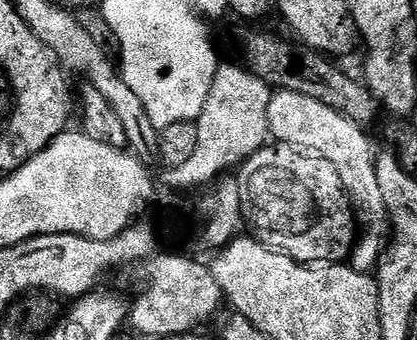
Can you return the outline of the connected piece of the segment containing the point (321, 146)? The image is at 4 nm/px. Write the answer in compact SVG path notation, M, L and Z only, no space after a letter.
M279 90L269 102L269 126L270 135L276 141L305 148L308 152L318 152L337 166L343 185L351 196L357 224L361 229L355 241L355 250L349 257L350 267L356 268L358 272L374 273L379 267L383 251L387 249L389 221L385 198L377 183L377 152L371 149L371 140L363 133L366 132L364 125L355 124L343 113L325 106L325 102L319 102L317 98Z

